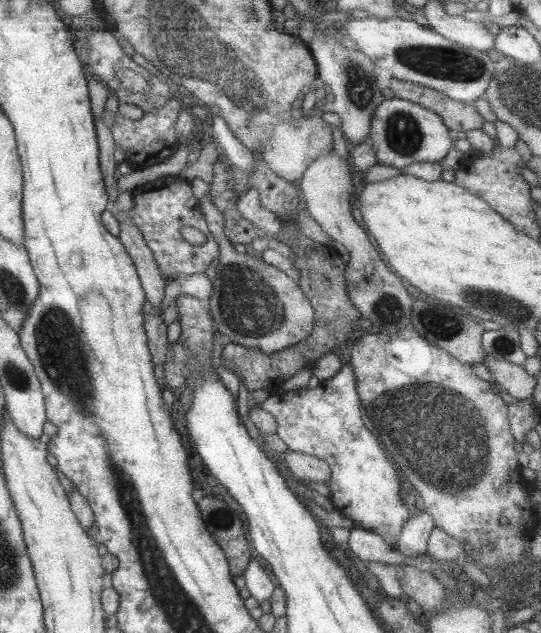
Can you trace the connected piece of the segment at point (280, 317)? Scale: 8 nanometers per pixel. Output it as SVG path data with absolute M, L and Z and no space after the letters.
M209 192L198 204L209 232L218 244L219 263L215 267L208 304L209 316L223 340L258 348L271 355L307 338L312 331L315 314L298 284L278 268L265 264L256 254L235 252L224 234L223 215L211 205Z

